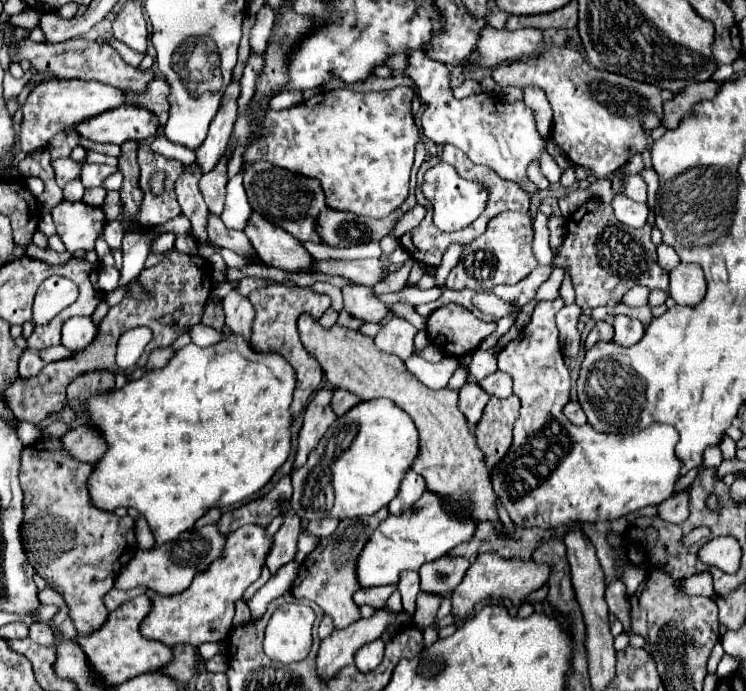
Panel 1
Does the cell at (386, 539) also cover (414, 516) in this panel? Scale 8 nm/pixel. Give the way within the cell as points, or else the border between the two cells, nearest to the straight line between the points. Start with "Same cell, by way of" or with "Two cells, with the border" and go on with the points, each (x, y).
Same cell, by way of (389, 543), (422, 547)

